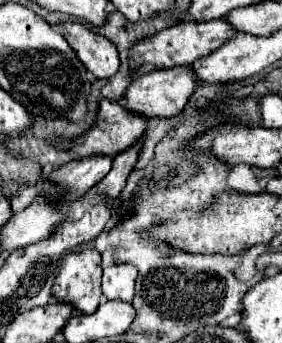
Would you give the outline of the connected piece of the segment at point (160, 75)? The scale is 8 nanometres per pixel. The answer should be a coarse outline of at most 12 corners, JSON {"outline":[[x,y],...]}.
{"outline":[[192,66],[154,70],[124,94],[130,112],[178,116],[200,86]]}

